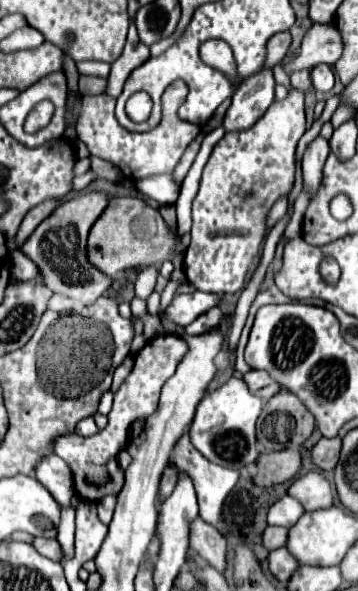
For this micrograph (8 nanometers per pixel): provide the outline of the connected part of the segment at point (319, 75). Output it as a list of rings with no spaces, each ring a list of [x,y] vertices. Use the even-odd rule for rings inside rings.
[[[318,65],[312,69],[312,83],[316,91],[330,91],[334,87],[334,73],[328,65]]]

